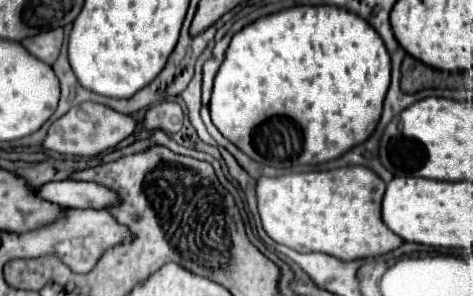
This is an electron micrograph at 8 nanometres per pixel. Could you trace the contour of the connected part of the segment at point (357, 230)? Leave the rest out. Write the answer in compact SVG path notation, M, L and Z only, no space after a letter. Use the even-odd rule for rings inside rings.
M360 165L330 169L330 171L290 173L282 177L262 177L258 179L258 185L256 185L262 227L276 243L292 247L296 251L320 251L344 261L378 257L378 255L390 253L392 249L404 243L402 237L390 233L390 229L386 229L382 221L380 207L382 207L384 191L386 191L386 183L372 169L360 167Z

